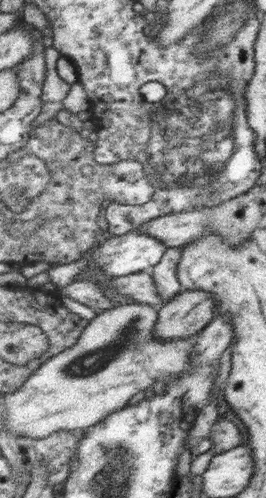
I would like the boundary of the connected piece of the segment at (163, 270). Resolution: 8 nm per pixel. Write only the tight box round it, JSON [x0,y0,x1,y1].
[151,246,184,302]

